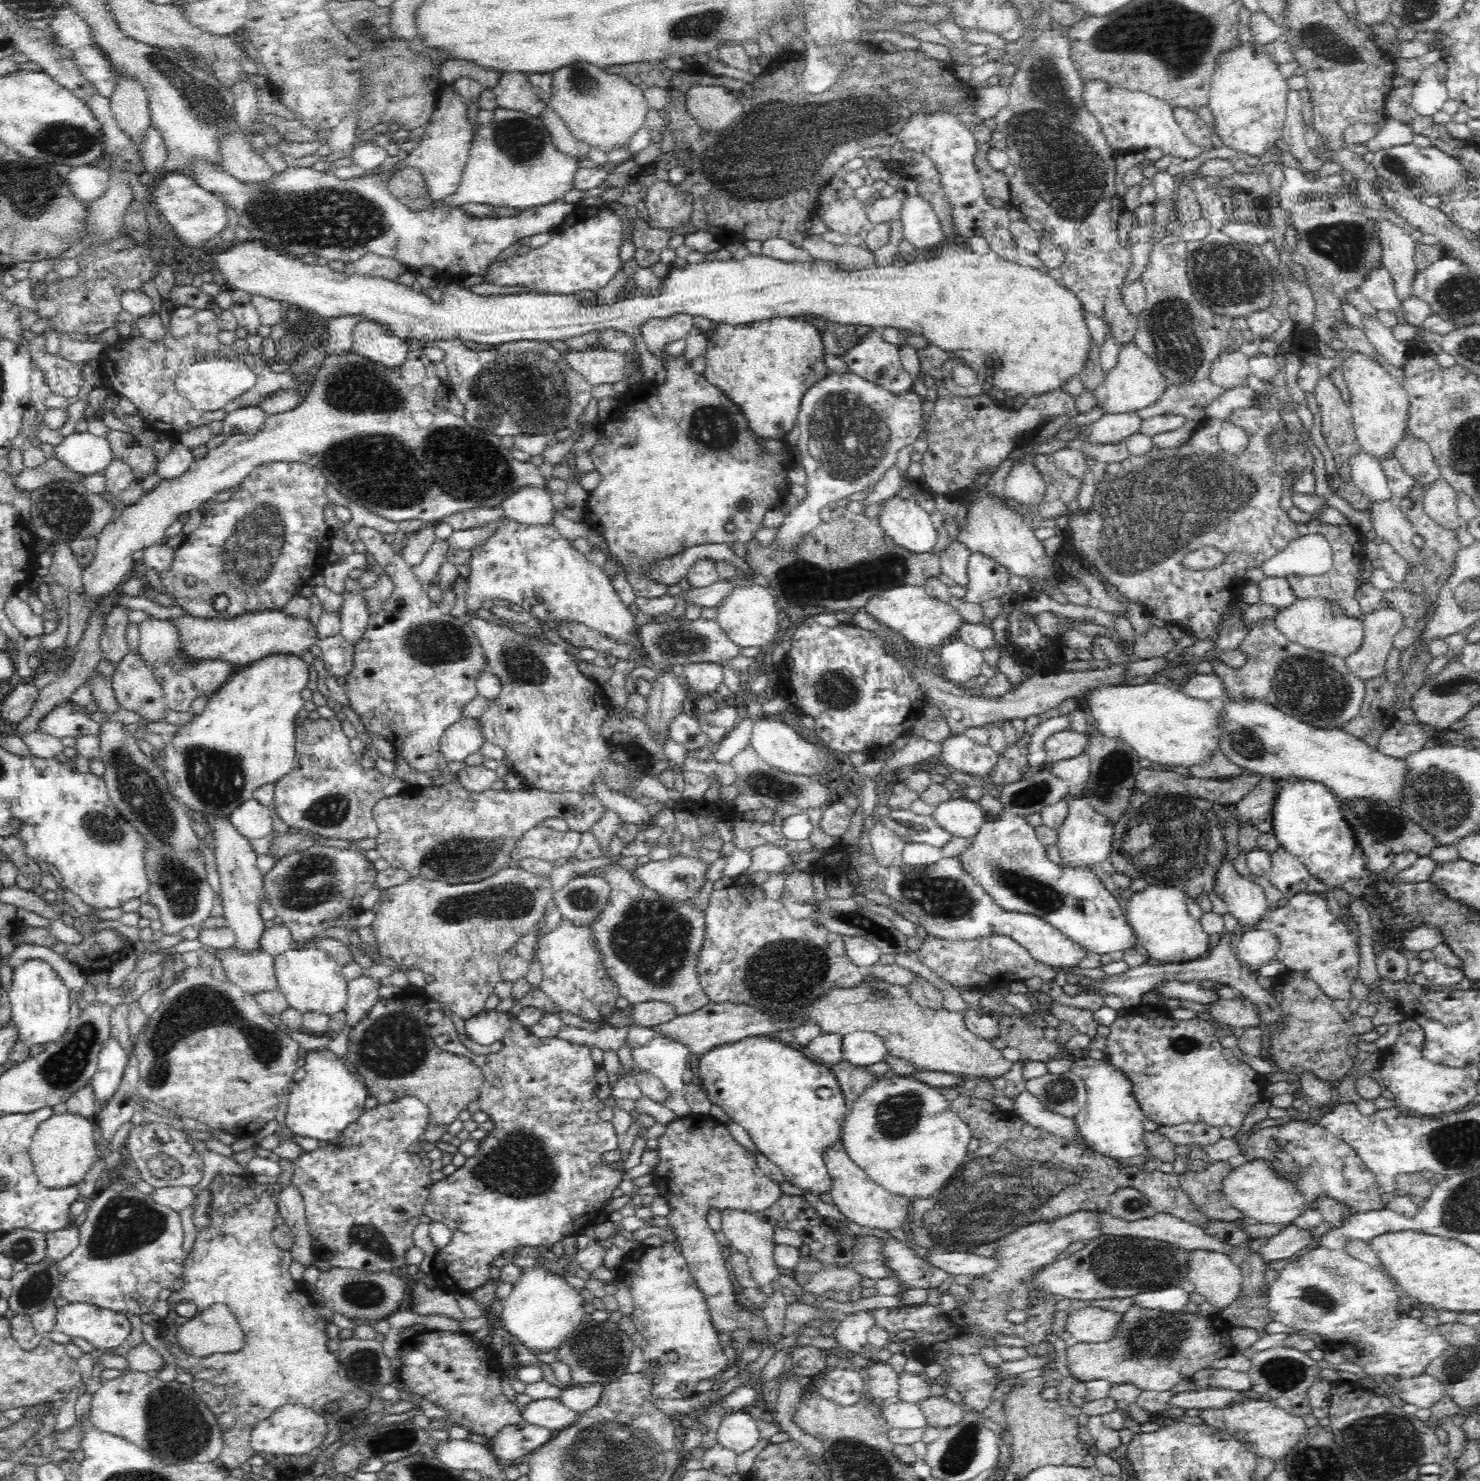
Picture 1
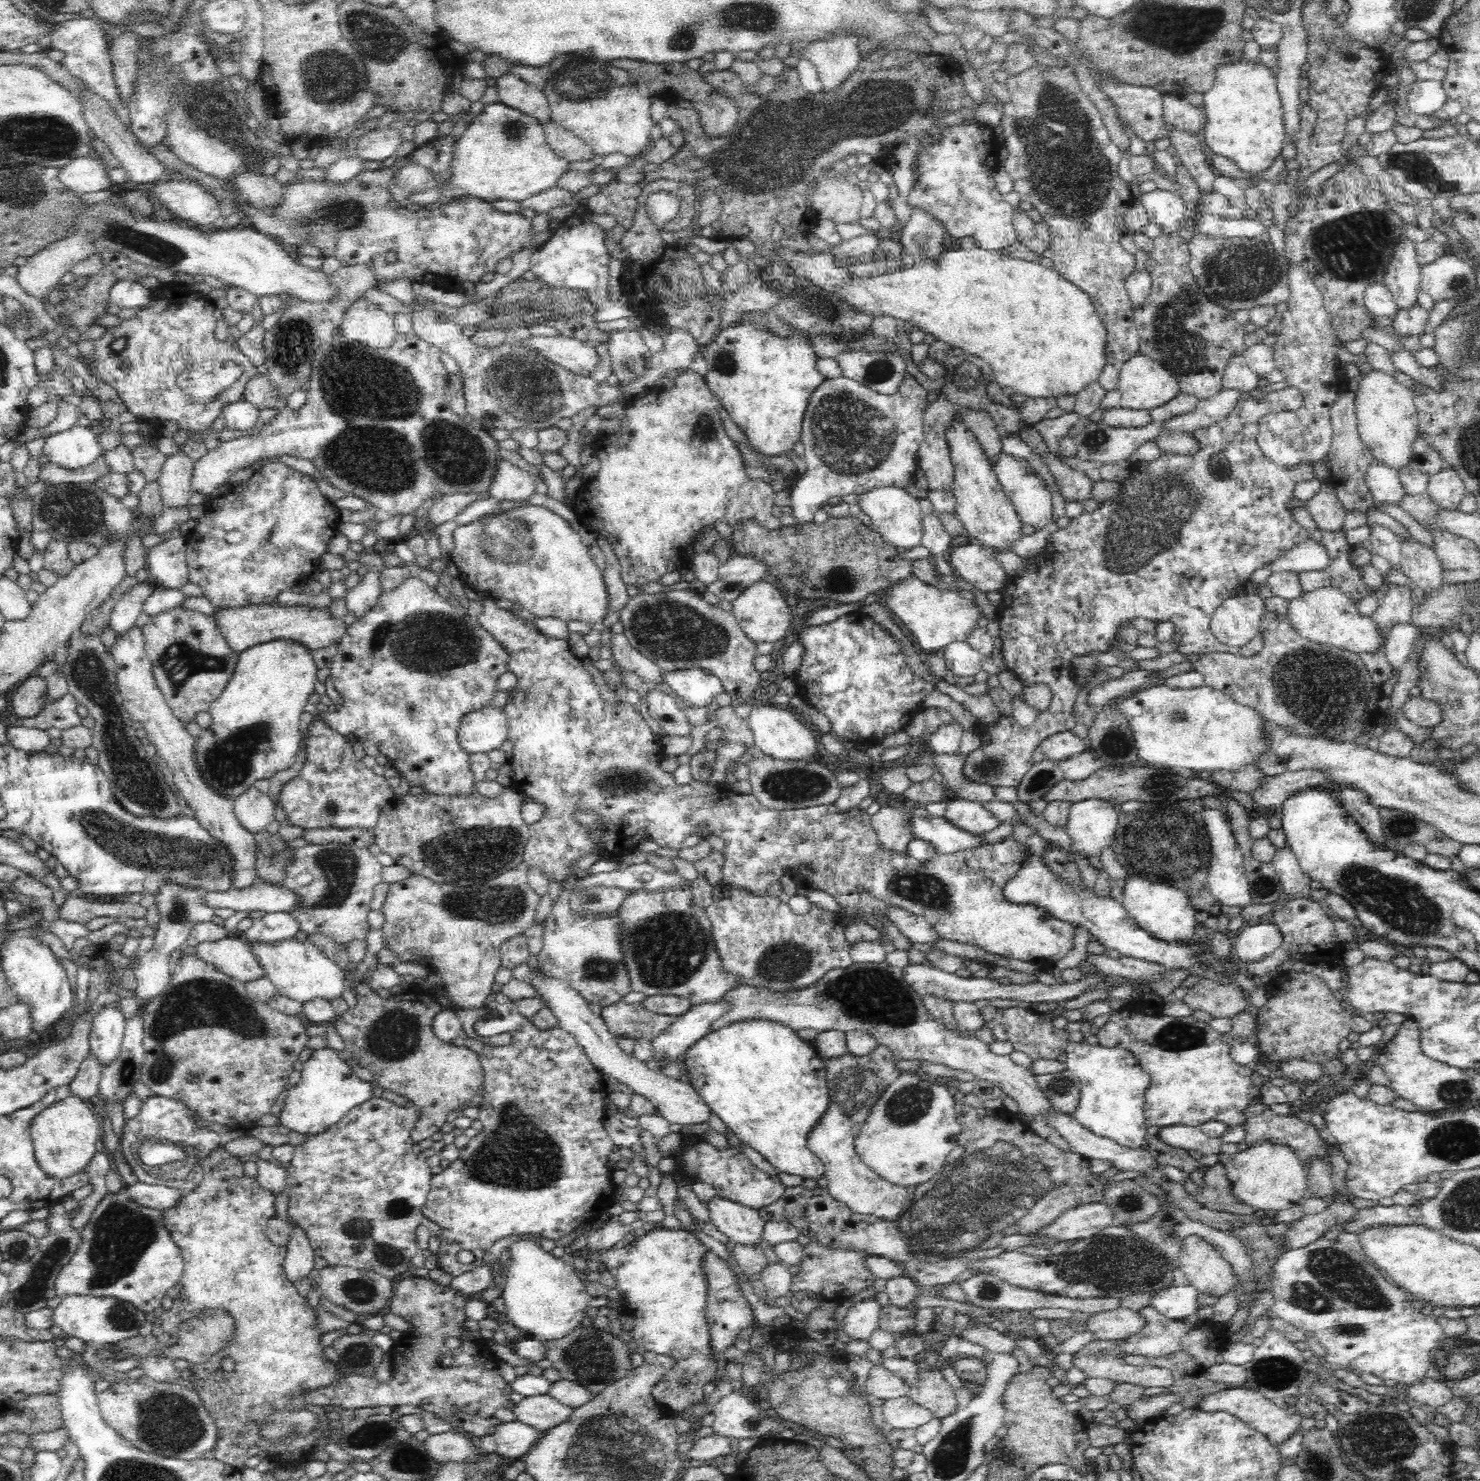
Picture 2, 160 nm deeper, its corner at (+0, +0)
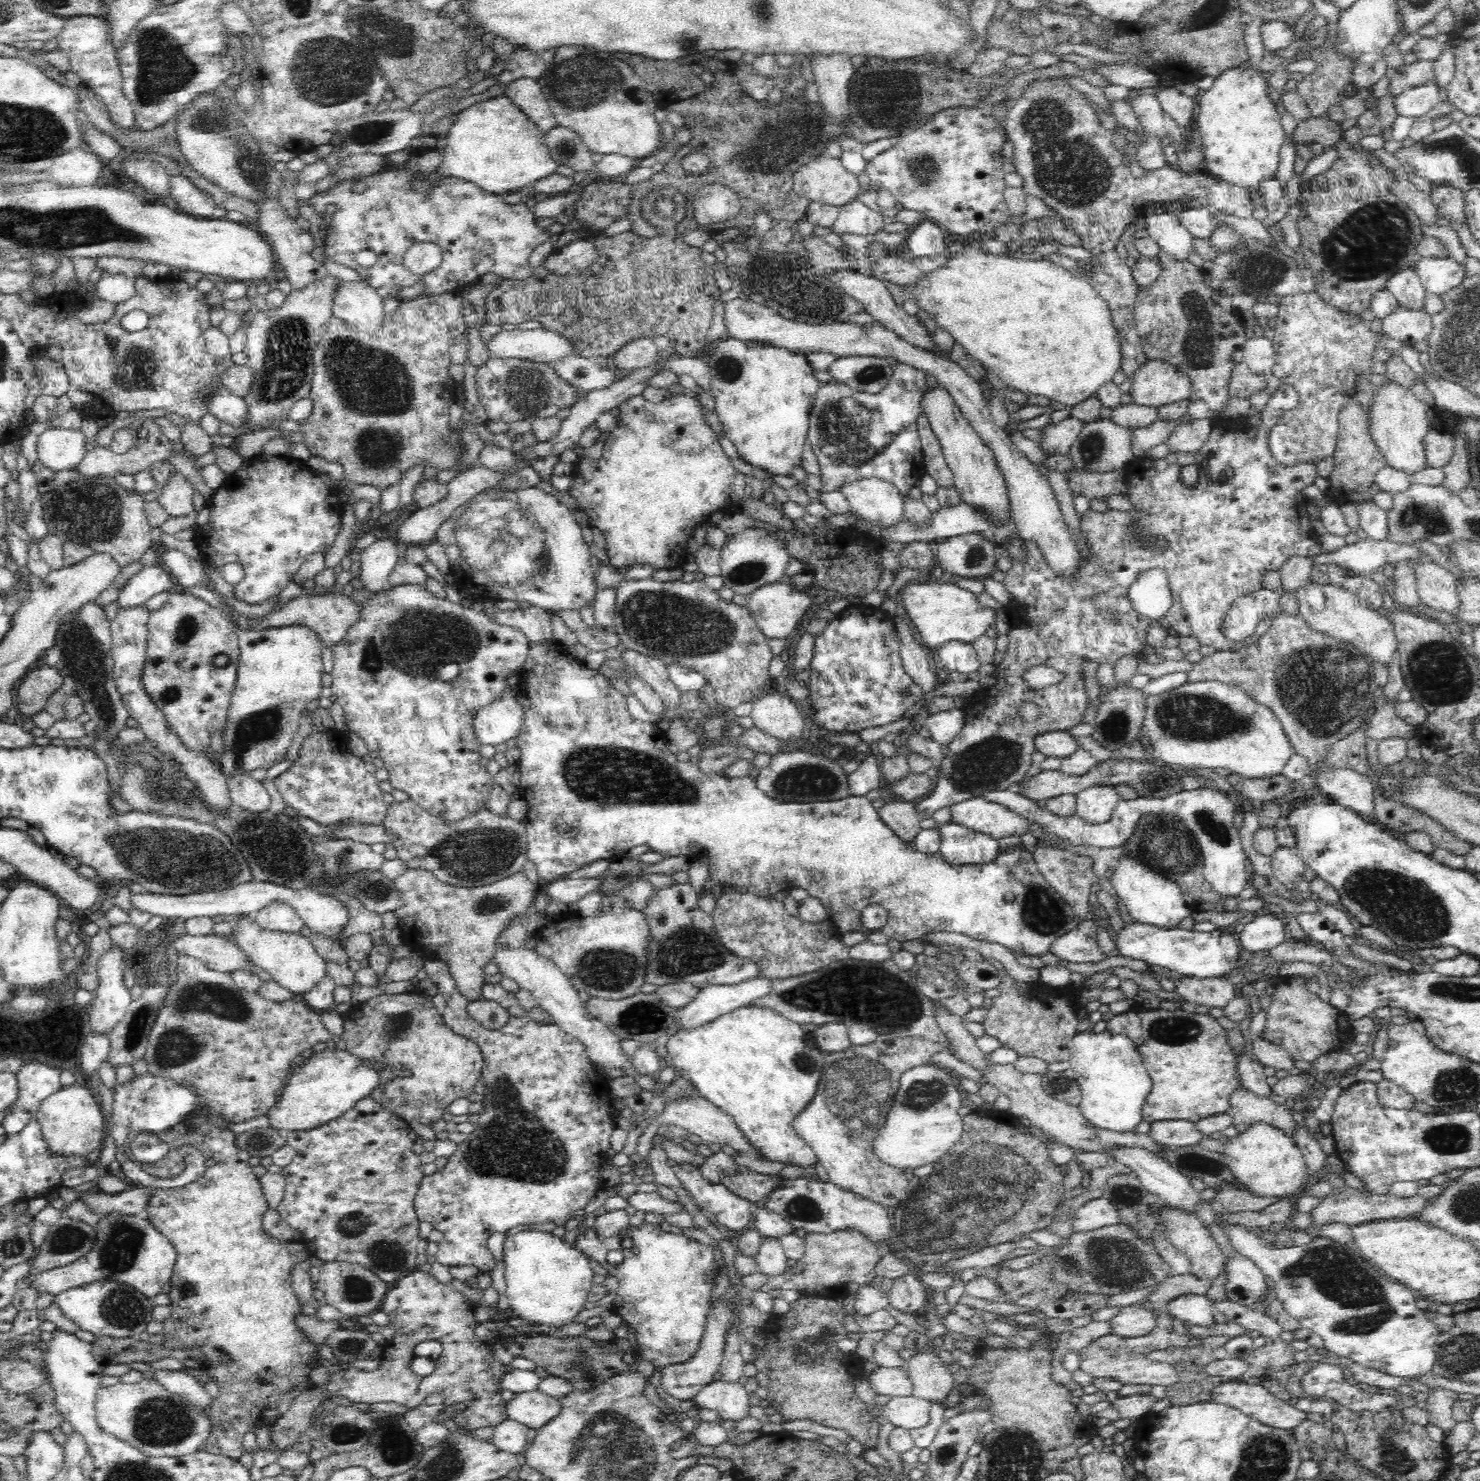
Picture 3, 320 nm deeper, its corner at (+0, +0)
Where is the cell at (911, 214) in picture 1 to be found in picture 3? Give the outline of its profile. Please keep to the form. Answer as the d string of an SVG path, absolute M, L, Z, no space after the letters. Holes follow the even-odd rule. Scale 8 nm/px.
M920 220L906 240L905 255L911 258L932 257L946 249L946 232L943 227L928 220Z

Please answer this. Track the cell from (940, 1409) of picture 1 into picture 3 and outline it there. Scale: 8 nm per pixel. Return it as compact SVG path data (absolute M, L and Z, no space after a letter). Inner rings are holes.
M931 1347L927 1352L916 1354L906 1366L913 1382L911 1395L931 1404L943 1405L942 1402L953 1390L953 1374L947 1368Z

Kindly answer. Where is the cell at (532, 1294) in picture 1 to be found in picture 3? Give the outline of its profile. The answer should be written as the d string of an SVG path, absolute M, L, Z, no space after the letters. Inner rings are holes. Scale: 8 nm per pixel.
M528 1230L506 1238L503 1244L505 1294L511 1316L544 1328L562 1328L576 1320L584 1310L594 1272L588 1257L580 1254L573 1243L565 1242L552 1232Z

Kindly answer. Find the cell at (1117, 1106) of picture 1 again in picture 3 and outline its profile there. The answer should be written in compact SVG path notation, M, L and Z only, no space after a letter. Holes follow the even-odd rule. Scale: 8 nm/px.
M1107 1029L1102 1032L1086 1031L1077 1033L1070 1040L1071 1070L1076 1074L1076 1081L1081 1089L1078 1106L1082 1117L1091 1126L1114 1133L1136 1133L1138 1124L1143 1121L1143 1107L1153 1088L1153 1082L1143 1066L1142 1055L1129 1038L1121 1034L1110 1034Z

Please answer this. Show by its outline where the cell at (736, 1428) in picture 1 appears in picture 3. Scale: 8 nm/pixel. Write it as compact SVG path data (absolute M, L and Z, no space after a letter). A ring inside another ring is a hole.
M714 1380L700 1390L694 1397L694 1402L696 1409L706 1408L706 1410L714 1410L718 1414L719 1422L728 1422L728 1420L740 1422L740 1420L750 1416L750 1393L739 1382L728 1384L721 1380Z

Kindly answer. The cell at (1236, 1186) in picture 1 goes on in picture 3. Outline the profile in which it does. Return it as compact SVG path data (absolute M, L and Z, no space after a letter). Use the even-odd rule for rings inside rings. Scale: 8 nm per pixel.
M1255 1124L1245 1134L1238 1134L1235 1139L1225 1140L1224 1161L1231 1173L1237 1178L1238 1185L1257 1198L1274 1198L1276 1200L1295 1199L1303 1192L1302 1186L1308 1180L1307 1164L1295 1142L1286 1137L1279 1129L1268 1124Z

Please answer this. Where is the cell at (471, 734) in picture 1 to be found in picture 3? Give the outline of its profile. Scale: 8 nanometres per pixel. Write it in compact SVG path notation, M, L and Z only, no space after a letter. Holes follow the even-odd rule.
M507 688L500 700L488 703L478 710L472 722L476 743L484 744L484 746L498 746L498 744L507 743L510 739L518 737L522 728L524 709L516 696L517 691Z

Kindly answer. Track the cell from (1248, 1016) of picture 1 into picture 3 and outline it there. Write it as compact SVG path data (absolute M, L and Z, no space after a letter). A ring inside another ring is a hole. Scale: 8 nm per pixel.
M1183 976L1174 980L1175 990L1187 1002L1203 1008L1224 1009L1236 998L1236 986L1228 977L1194 978Z

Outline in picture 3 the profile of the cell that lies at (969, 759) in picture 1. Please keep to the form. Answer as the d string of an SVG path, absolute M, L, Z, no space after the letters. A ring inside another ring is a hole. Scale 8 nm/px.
M948 710L928 716L925 728L930 732L930 739L942 746L950 747L966 726L964 710Z

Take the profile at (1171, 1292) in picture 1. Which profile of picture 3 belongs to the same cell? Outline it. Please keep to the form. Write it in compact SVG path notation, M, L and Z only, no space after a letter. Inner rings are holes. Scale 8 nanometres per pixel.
M1194 1293L1188 1294L1179 1294L1176 1298L1169 1300L1166 1303L1166 1308L1168 1308L1168 1312L1176 1319L1182 1320L1183 1323L1190 1323L1192 1326L1203 1326L1210 1327L1215 1323L1214 1315L1213 1315L1213 1307L1214 1304L1206 1298L1206 1295L1199 1295Z

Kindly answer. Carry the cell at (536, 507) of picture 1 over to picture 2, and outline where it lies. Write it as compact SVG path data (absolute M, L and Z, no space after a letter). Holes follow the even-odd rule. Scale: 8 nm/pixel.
M503 459L488 495L500 502L516 502L522 507L532 505L530 500L536 493L534 477Z

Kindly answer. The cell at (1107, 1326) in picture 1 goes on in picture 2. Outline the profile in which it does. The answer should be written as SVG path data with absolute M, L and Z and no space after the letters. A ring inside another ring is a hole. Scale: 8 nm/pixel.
M1118 1307L1086 1318L1085 1331L1098 1340L1120 1340L1137 1333L1144 1325L1144 1315Z

